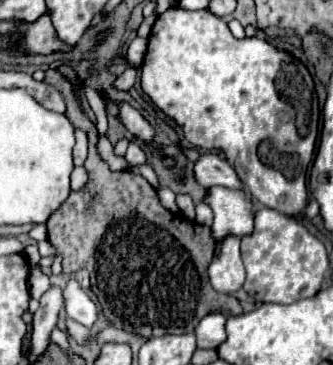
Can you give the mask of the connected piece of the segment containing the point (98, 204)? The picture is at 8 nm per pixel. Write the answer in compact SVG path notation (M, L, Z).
M47 70L47 84L55 86L67 104L65 116L71 120L75 128L81 128L89 136L89 156L85 160L85 168L89 172L89 182L77 190L71 192L69 198L55 210L47 220L49 230L49 242L55 248L55 254L69 254L73 268L85 268L91 274L91 290L97 296L99 308L107 322L111 326L117 326L121 330L129 330L141 338L153 338L153 336L165 336L165 334L187 334L197 328L197 324L213 312L223 310L225 316L241 314L241 306L233 296L227 294L213 294L213 288L207 278L209 262L213 260L215 240L209 234L207 226L199 226L197 222L185 220L183 216L175 216L167 212L167 208L159 202L157 192L153 186L141 176L127 170L113 172L107 162L97 154L97 128L95 124L81 112L71 82L59 74L57 70Z

